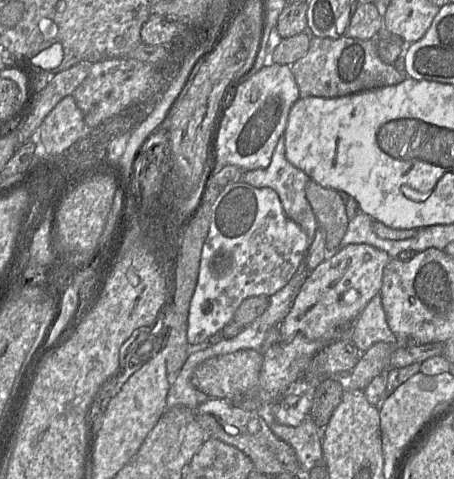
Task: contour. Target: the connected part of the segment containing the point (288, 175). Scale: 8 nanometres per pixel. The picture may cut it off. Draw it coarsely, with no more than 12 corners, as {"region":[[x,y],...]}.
{"region":[[285,138],[268,167],[244,171],[241,181],[269,187],[311,245],[319,221],[306,198],[311,178],[286,158]]}

